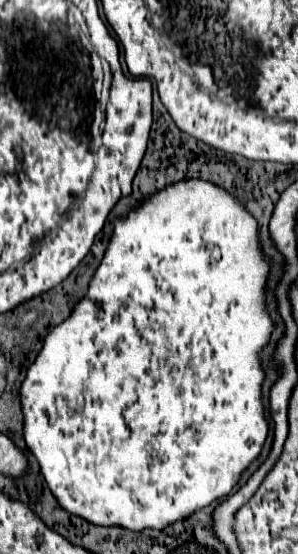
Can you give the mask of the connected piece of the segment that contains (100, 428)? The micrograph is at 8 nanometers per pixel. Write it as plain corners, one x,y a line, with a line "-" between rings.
191,178
167,184
165,188
147,196
143,204
127,212
125,218
115,218
113,234
85,296
73,306
69,318
65,318
61,324
53,326
49,334
45,334
43,348
39,350
35,362
27,368
25,380
19,390
25,416
23,438
27,450
35,456
49,490
53,492
53,496
57,496
57,502
63,504
69,514
79,516
93,526
119,526
133,532
143,532
147,528
165,530
175,522
195,514
199,508
205,508
211,502
227,496
239,484
241,474
247,470
247,466
261,456
263,444
269,434
269,420
265,418
261,400
265,372
261,369
259,357
259,352
269,342
274,327
274,322
265,309
264,288
269,276
271,262
263,252
257,220
237,196
213,182

